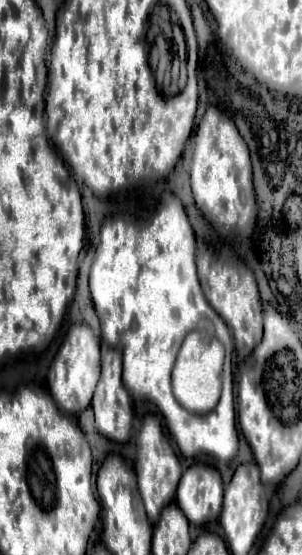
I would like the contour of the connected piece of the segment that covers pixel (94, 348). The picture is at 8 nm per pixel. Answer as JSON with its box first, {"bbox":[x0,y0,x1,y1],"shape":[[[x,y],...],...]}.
{"bbox":[47,323,101,417],"shape":[[[85,323],[71,325],[57,357],[53,359],[53,363],[49,367],[49,375],[47,375],[49,393],[61,413],[79,417],[91,405],[91,397],[93,397],[95,385],[99,381],[99,373],[101,373],[99,347],[101,347],[101,341],[93,335],[93,331]]]}

